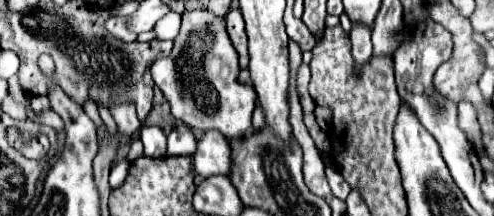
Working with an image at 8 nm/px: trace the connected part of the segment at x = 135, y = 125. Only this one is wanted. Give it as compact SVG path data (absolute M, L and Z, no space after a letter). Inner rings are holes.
M118 104L110 112L112 112L112 116L114 116L116 124L118 124L118 134L120 136L132 138L140 130L140 120L136 116L134 104Z

